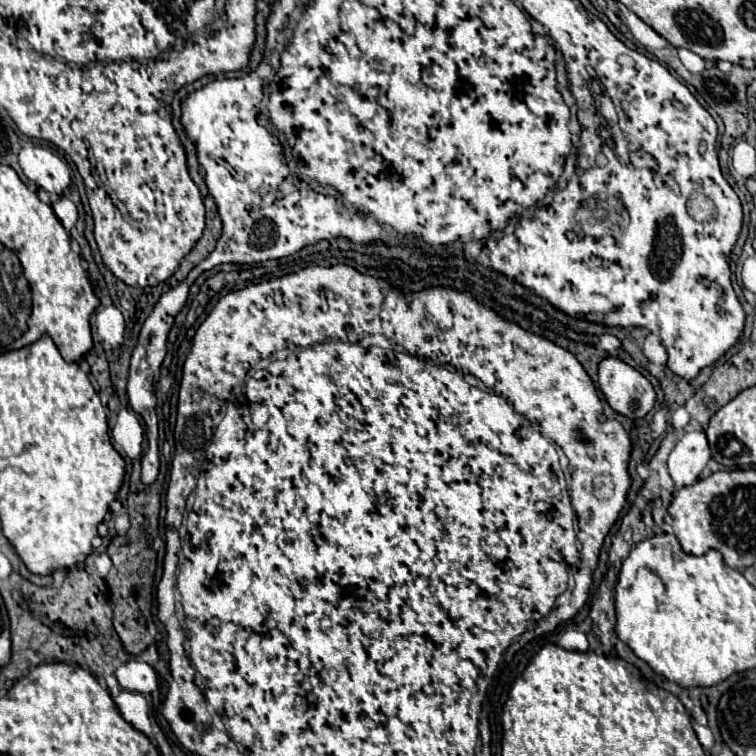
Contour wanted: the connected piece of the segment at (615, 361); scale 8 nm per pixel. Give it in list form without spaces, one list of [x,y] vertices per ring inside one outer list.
[[[617,356],[601,360],[599,388],[615,412],[633,420],[649,414],[657,400],[651,382]]]

